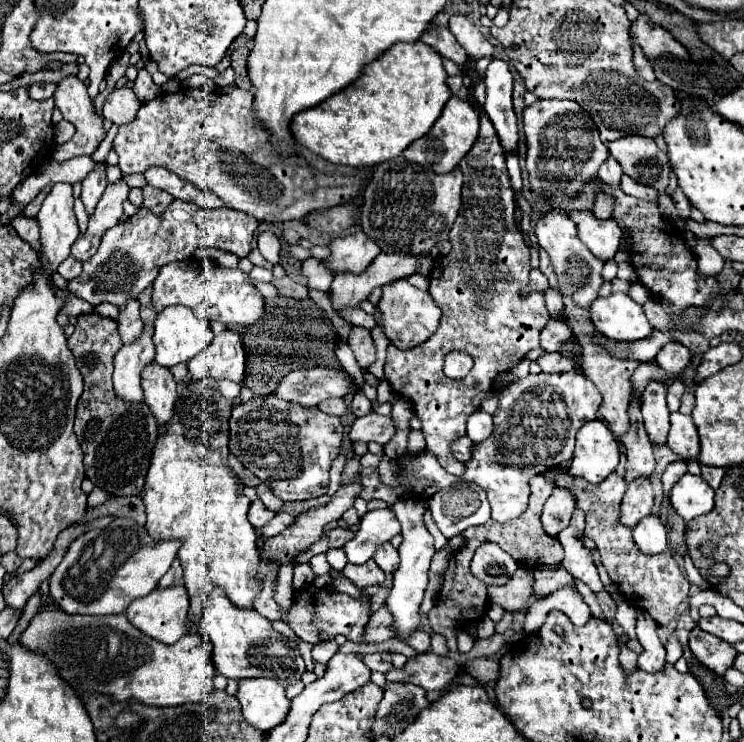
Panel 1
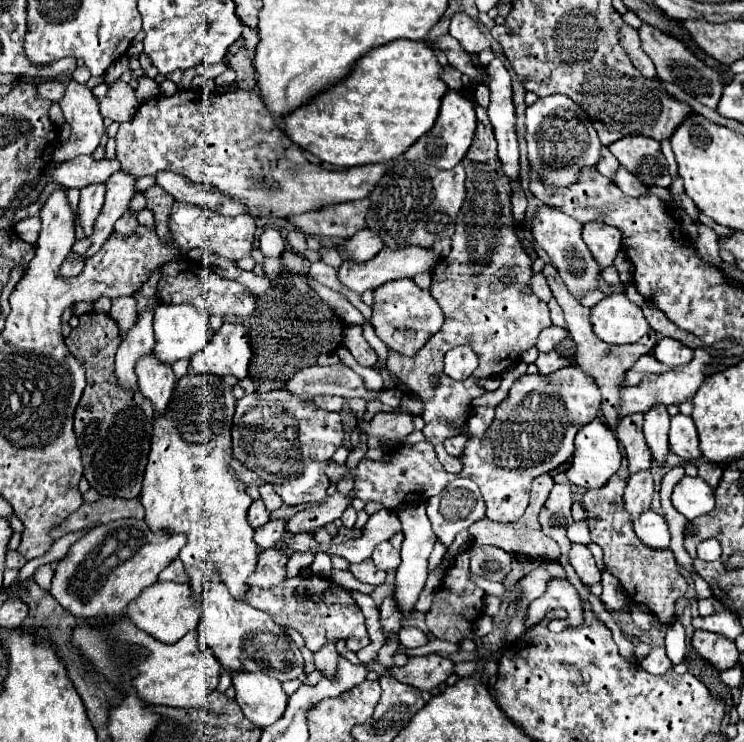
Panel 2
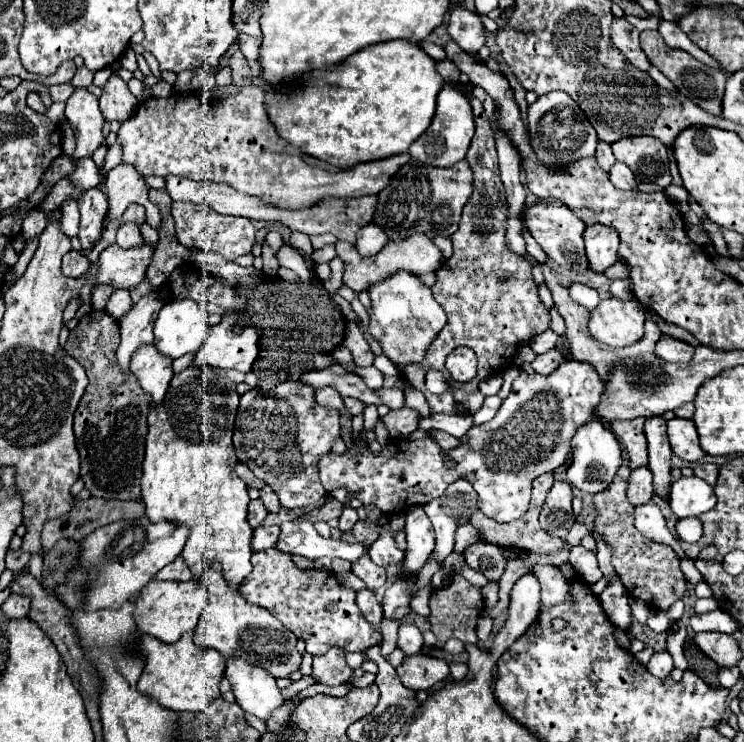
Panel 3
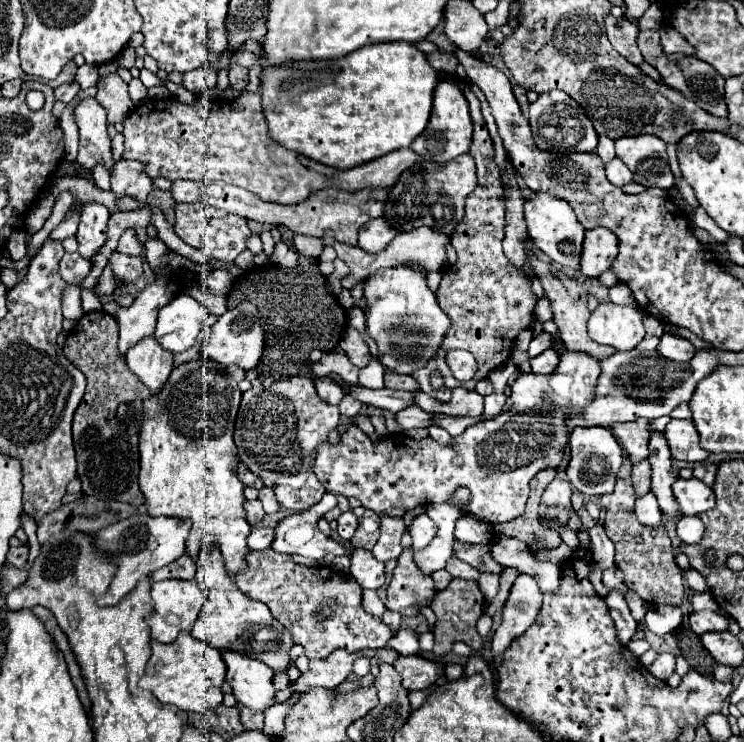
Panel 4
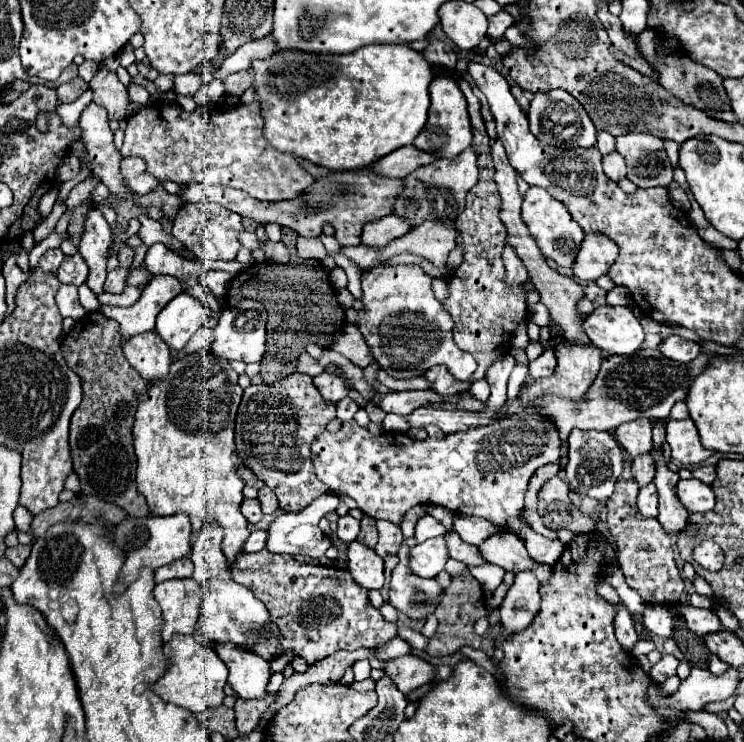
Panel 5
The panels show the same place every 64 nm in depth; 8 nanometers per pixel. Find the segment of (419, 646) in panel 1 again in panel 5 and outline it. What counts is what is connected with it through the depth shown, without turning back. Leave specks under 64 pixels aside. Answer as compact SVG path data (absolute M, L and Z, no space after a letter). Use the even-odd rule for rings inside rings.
M394 636L390 642L386 642L382 648L378 648L378 660L392 660L392 658L400 658L400 656L404 656L404 654L410 654L412 652L412 646L406 642L406 640L402 640L400 636Z

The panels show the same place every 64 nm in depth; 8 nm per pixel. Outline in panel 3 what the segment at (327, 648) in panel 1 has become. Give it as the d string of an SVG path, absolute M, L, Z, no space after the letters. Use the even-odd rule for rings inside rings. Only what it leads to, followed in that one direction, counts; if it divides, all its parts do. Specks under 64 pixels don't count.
M330 648L322 656L314 656L314 670L312 676L326 686L338 686L344 684L344 680L350 678L352 668L346 664L340 648Z

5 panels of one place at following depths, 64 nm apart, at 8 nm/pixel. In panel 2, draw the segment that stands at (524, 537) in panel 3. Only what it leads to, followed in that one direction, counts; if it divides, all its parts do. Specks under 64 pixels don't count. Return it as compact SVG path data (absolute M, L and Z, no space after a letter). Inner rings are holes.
M542 474L538 478L534 478L532 482L532 492L530 492L530 501L526 512L516 520L516 522L510 522L510 524L498 524L498 522L492 522L488 518L484 518L482 522L476 522L468 528L470 536L472 536L472 542L474 544L496 544L500 546L502 550L506 550L510 556L514 558L524 558L524 560L548 560L548 562L556 562L560 560L560 546L548 538L542 528L540 528L540 522L538 522L538 514L550 494L554 486L554 480L548 476L548 474Z

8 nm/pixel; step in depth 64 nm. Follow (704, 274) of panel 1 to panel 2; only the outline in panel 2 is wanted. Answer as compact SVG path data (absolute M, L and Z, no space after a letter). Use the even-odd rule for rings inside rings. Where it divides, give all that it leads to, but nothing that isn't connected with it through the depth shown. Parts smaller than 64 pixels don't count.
M694 219L693 222L699 225L699 236L696 238L696 242L694 242L698 256L706 264L710 264L714 268L720 268L722 266L722 258L718 254L718 234L712 228L704 226L697 219Z

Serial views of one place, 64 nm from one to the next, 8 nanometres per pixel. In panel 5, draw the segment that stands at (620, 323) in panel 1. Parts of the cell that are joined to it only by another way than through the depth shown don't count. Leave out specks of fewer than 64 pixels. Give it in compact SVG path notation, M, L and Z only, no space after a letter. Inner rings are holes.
M610 304L598 306L584 320L584 328L586 328L586 334L592 340L592 344L608 354L632 354L644 342L644 330L628 306L610 306Z

